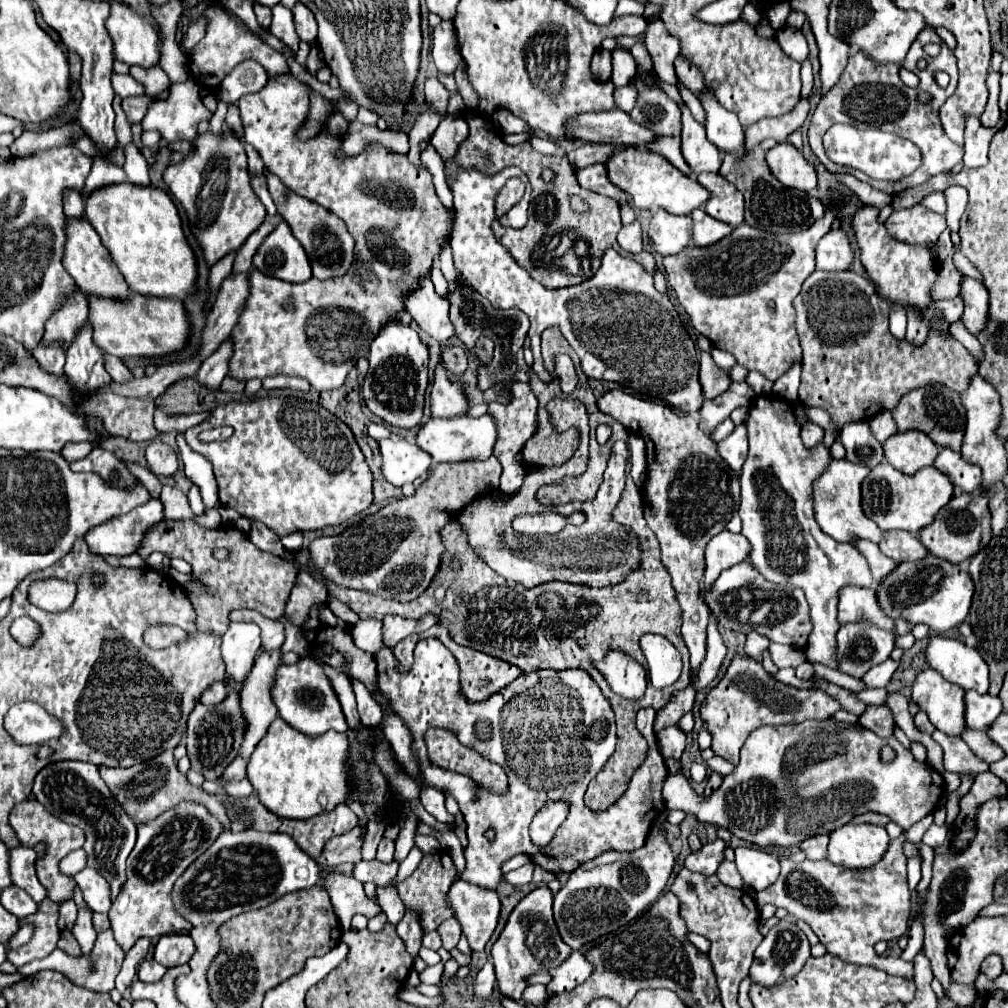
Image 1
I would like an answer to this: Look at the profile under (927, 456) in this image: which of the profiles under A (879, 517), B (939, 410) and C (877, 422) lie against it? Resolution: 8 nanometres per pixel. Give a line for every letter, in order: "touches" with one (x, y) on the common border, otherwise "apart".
A: touches (903, 472)
B: touches (922, 432)
C: touches (890, 436)

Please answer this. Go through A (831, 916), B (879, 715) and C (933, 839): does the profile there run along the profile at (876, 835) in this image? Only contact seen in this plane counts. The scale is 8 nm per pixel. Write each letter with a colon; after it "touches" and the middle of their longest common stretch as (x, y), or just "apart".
A: touches (858, 868)
B: apart
C: apart

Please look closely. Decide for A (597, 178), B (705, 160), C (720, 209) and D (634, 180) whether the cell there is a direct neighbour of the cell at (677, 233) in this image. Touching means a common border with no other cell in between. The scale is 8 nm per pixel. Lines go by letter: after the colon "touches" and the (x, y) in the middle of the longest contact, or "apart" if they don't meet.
A: apart
B: apart
C: apart
D: touches (671, 212)

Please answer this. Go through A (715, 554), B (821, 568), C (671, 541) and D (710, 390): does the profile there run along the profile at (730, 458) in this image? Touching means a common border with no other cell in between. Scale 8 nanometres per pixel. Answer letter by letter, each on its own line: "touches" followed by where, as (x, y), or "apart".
A: apart
B: touches (747, 448)
C: touches (724, 460)
D: apart

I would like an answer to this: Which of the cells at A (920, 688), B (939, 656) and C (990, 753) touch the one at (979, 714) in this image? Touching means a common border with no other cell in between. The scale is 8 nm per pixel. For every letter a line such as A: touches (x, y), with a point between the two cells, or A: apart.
A: touches (964, 708)
B: touches (976, 690)
C: touches (975, 728)

